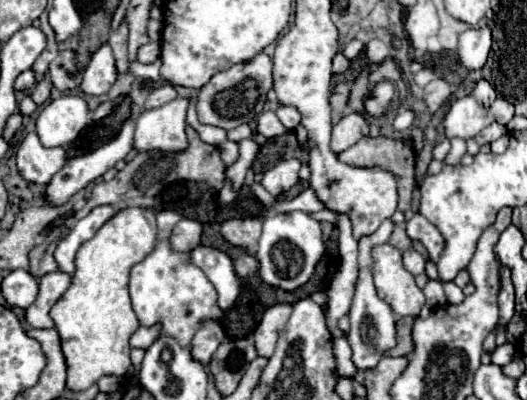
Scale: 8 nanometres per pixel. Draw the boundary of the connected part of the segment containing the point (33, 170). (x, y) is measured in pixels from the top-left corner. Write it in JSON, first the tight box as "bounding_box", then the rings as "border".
{"bounding_box":[16,132,66,184],"border":[[[32,132],[20,144],[16,160],[20,164],[20,174],[24,180],[36,184],[48,184],[50,178],[64,166],[66,150],[42,146],[38,136]]]}

